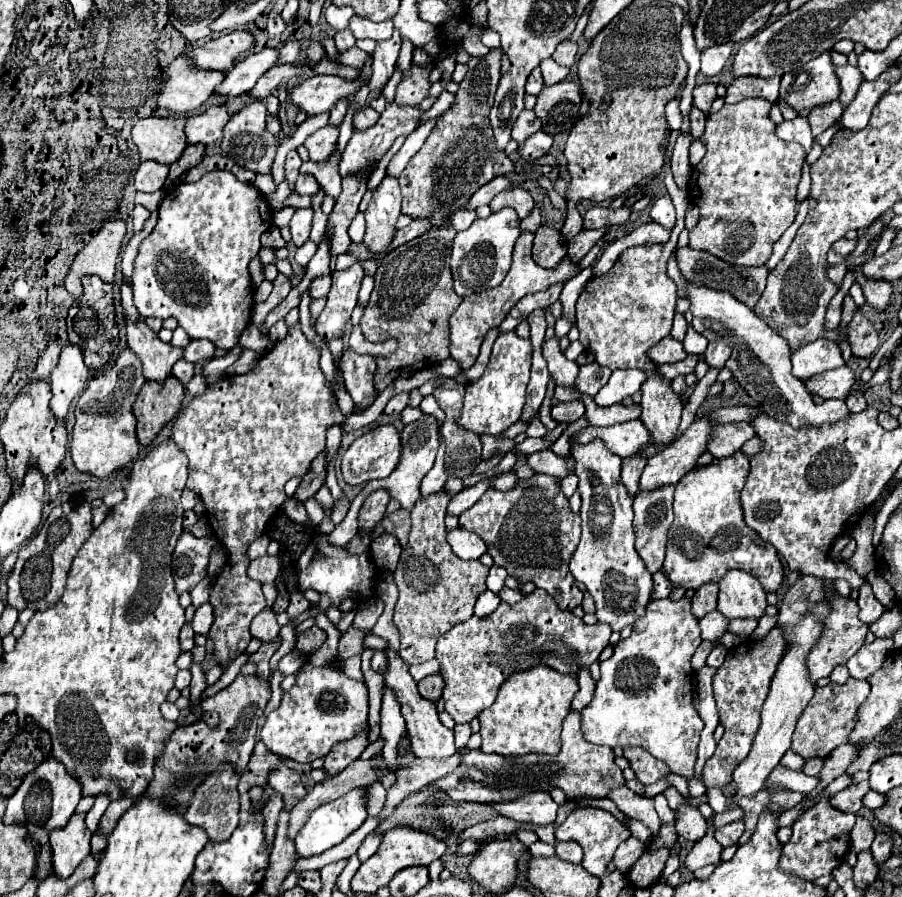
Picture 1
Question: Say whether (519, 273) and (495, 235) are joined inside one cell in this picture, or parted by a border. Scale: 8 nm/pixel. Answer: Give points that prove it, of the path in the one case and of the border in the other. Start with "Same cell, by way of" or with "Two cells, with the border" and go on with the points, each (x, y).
Two cells, with the border (463, 297), (478, 292), (485, 292), (502, 284), (512, 267), (514, 246), (521, 231)

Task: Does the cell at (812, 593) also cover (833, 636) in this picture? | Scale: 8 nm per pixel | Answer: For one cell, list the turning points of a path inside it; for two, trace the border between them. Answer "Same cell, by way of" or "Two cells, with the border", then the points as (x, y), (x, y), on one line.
Two cells, with the border (816, 646), (817, 641), (821, 638), (821, 633), (824, 631), (825, 621), (832, 613), (832, 605), (830, 604), (831, 594)

